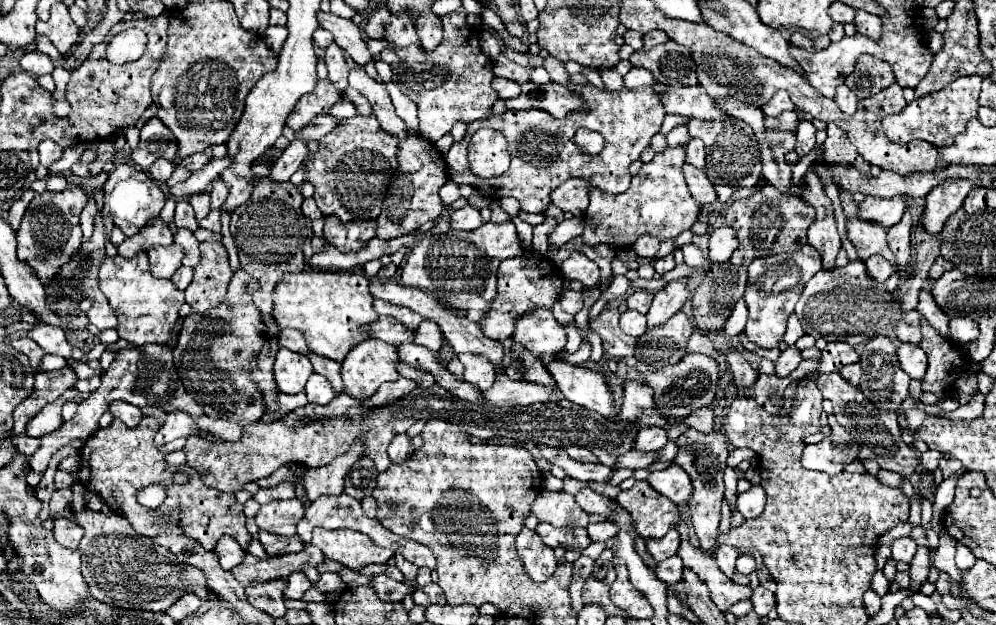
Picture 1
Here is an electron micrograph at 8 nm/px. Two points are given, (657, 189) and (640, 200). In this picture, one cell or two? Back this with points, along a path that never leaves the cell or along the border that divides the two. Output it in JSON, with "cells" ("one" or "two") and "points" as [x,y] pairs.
{"cells":"one","points":[[648,193]]}

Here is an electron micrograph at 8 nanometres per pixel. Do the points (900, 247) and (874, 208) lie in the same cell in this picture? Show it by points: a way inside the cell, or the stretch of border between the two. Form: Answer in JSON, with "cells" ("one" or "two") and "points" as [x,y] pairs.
{"cells":"two","points":[[888,228],[891,228],[893,225],[899,223],[900,218],[903,218],[903,215],[906,213],[906,210],[909,209]]}

